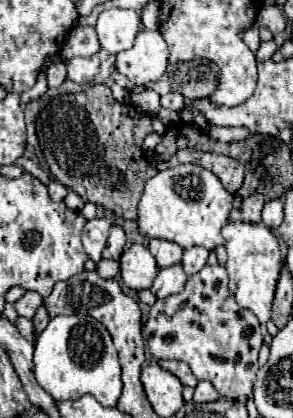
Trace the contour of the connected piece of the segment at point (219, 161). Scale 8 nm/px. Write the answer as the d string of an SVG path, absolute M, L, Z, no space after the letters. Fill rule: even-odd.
M185 148L185 150L179 150L167 162L167 166L173 168L173 166L179 166L183 162L199 164L199 166L211 170L221 180L221 184L225 186L225 190L231 192L231 194L235 194L241 188L241 184L243 184L243 170L245 170L245 166L239 160L233 160L229 156Z

